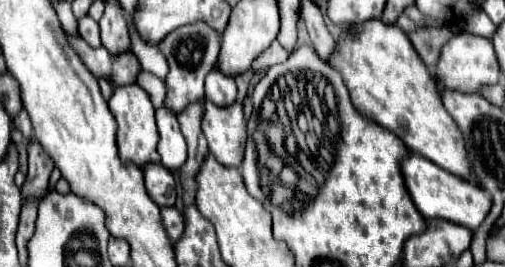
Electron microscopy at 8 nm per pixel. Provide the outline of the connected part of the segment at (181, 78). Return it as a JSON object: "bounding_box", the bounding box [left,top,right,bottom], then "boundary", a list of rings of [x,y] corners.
{"bounding_box":[157,22,221,112],"boundary":[[[195,22],[183,28],[177,28],[157,44],[157,48],[163,52],[163,56],[169,62],[169,74],[165,78],[165,86],[167,86],[165,104],[169,104],[169,108],[173,108],[175,112],[181,112],[189,102],[205,98],[203,82],[217,62],[219,44],[221,44],[221,34],[217,34],[217,30],[213,30],[205,22]]]}

